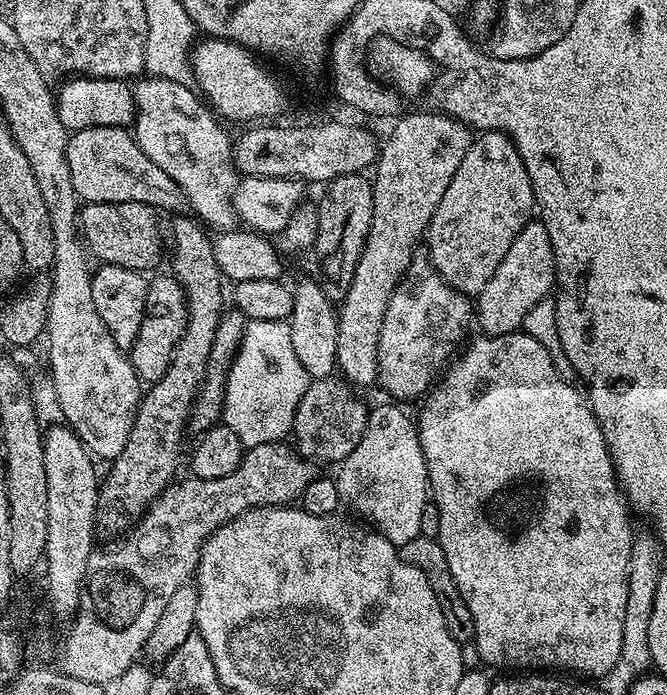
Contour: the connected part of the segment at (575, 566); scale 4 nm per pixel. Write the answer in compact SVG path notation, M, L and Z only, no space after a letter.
M523 330L501 336L480 334L477 337L468 349L465 347L459 353L460 361L458 356L455 363L439 377L435 387L423 397L420 420L418 416L430 500L438 506L438 539L446 554L446 563L450 565L450 574L454 574L454 586L458 586L466 606L470 606L476 649L485 665L488 663L496 668L504 668L500 670L559 670L580 678L603 678L620 660L622 618L626 618L628 609L628 563L634 539L632 524L628 521L630 509L616 482L616 468L612 464L612 457L608 455L606 438L588 405L585 393L579 387L576 389L575 383L562 379L558 370L554 370L554 362L550 362L550 354L546 354L546 346L542 346L538 338L530 338L530 334Z

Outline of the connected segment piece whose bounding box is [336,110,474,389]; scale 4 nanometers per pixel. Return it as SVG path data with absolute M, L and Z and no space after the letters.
M412 110L393 124L396 125L392 133L385 140L383 137L379 145L374 165L372 225L358 266L354 266L350 290L346 290L344 299L339 301L336 318L336 368L339 375L357 389L377 383L380 375L378 338L386 306L396 283L412 264L412 251L419 240L421 243L434 210L438 210L438 202L442 202L442 194L446 194L446 186L450 186L450 178L474 139L468 125L439 110Z

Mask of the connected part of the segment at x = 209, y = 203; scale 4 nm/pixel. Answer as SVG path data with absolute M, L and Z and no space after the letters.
M150 75L137 79L131 85L132 100L136 104L136 144L159 169L170 174L185 192L189 209L209 229L235 229L238 217L232 207L232 193L236 190L238 173L232 161L234 140L219 124L213 109L188 86L179 80Z

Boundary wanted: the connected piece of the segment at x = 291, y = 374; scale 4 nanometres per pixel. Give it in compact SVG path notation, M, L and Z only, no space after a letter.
M248 320L244 337L224 389L223 423L244 443L245 449L283 441L292 431L294 414L310 377L294 355L287 320Z

